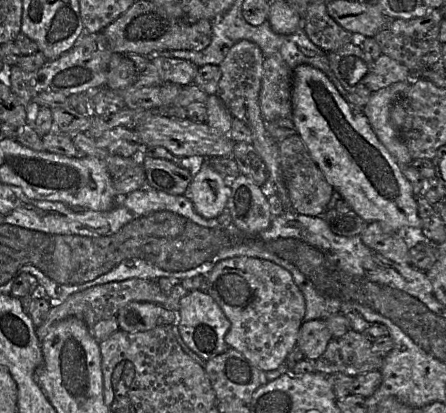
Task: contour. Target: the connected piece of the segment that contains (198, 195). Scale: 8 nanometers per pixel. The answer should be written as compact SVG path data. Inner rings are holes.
M203 160L185 194L200 216L212 219L222 214L231 195L226 179Z

